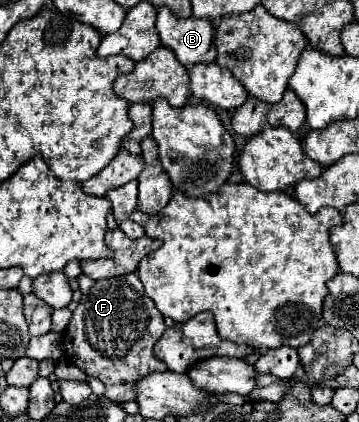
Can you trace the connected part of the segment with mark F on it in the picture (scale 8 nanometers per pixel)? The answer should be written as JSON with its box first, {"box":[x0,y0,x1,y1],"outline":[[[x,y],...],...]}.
{"box":[64,273,166,403],"outline":[[[128,273],[122,277],[112,279],[100,279],[96,281],[86,293],[82,293],[82,299],[78,307],[72,313],[72,319],[64,331],[64,349],[70,363],[80,367],[88,377],[96,377],[106,385],[106,397],[116,403],[134,401],[134,381],[154,373],[154,371],[166,371],[166,363],[158,361],[152,353],[154,343],[164,335],[166,325],[162,313],[154,307],[154,301],[146,297],[144,287],[136,273]]]}

